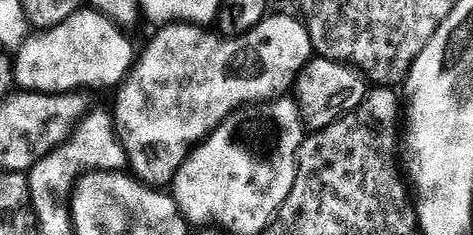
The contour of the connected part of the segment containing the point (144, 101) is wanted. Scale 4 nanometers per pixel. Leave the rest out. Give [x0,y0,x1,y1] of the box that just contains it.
[112,23,238,149]

